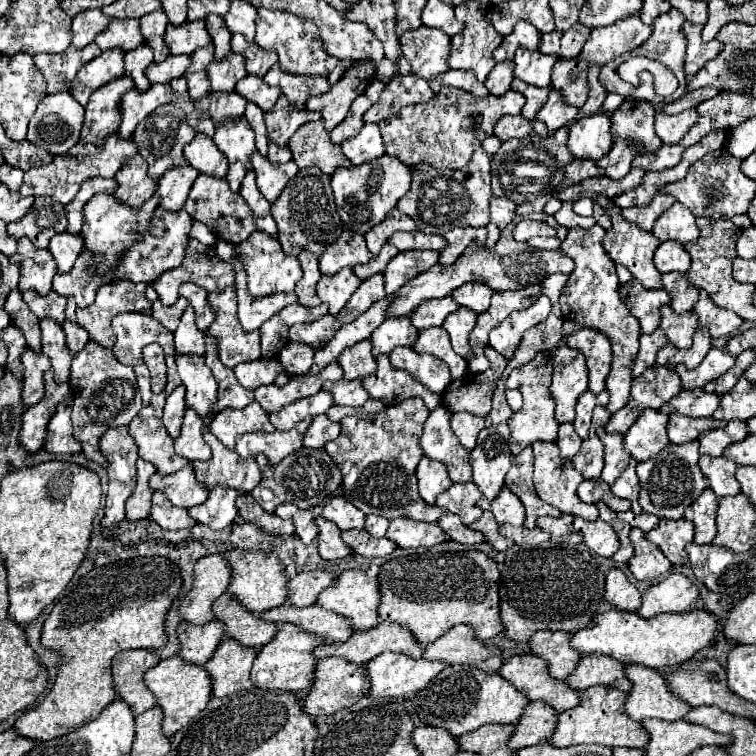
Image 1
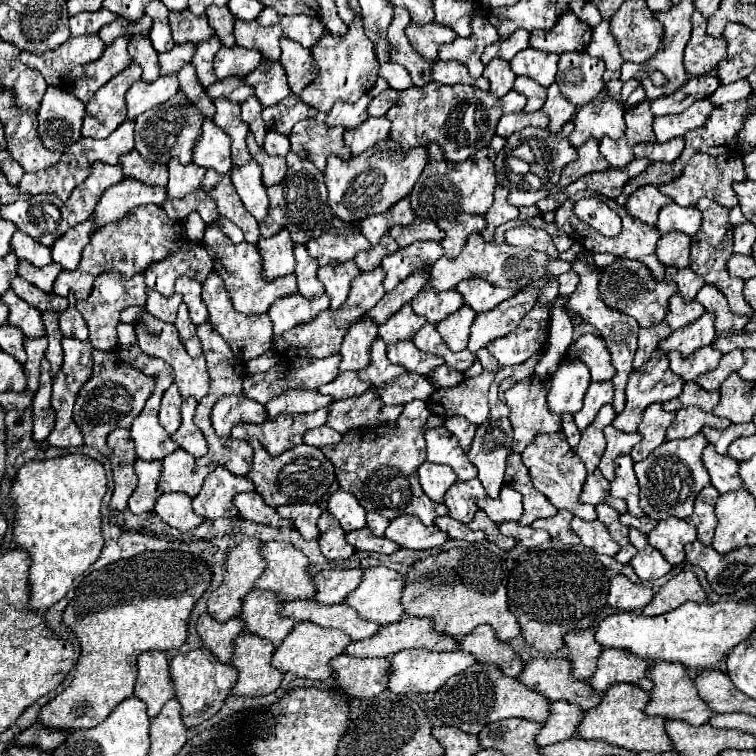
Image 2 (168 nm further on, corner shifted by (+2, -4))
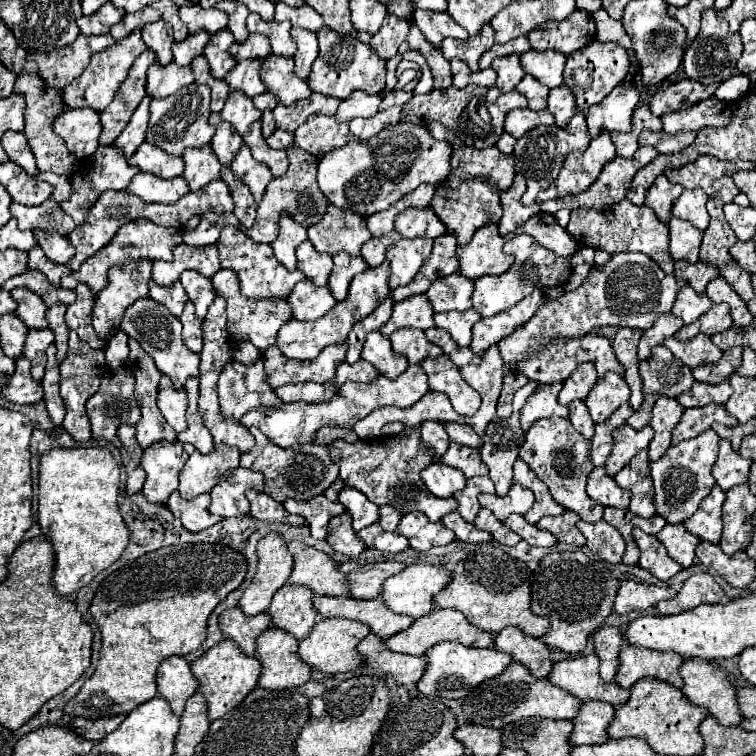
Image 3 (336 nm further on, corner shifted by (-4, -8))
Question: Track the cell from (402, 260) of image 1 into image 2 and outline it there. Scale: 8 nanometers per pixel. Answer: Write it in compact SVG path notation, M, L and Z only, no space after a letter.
M420 241L412 243L404 249L398 249L394 255L382 259L384 277L384 291L392 291L400 281L404 281L410 273L422 271L426 265L436 263L444 255L440 243Z

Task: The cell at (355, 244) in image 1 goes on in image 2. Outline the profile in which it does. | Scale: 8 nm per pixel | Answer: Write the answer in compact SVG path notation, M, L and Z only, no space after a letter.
M336 219L330 231L326 231L322 237L306 243L308 253L320 267L352 261L360 251L368 251L368 247L370 243L360 233L358 223L346 223L342 219Z

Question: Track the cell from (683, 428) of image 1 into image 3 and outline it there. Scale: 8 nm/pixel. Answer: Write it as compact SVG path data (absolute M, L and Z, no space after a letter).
M704 405L704 407L692 407L684 409L684 415L680 417L678 425L672 431L672 445L678 445L680 441L692 439L712 427L712 423L722 423L726 427L734 427L738 421L726 411L724 405Z

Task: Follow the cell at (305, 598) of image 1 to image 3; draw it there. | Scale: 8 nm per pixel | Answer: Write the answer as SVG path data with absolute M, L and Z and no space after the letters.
M370 563L350 573L350 597L354 599L374 599L382 593L382 583L404 571L404 563Z

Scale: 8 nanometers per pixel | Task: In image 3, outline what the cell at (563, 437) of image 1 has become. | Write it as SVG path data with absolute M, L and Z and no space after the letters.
M572 401L570 403L570 421L578 433L582 433L586 439L592 439L594 435L594 421L590 419L590 411L584 401Z

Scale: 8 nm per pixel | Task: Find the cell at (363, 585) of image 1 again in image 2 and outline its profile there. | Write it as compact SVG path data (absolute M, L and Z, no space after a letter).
M366 567L360 587L344 599L346 605L368 621L378 625L390 625L404 615L400 605L400 593L404 587L404 575L388 567Z

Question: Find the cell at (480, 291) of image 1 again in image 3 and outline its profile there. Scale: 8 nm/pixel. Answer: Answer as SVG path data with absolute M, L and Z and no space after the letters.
M524 237L522 249L518 247L516 261L506 273L498 275L498 277L480 277L478 281L474 281L474 295L472 295L474 309L482 317L492 317L496 313L502 313L502 311L514 307L518 301L522 301L526 295L530 295L536 289L564 285L568 281L570 273L572 273L570 257L554 255L544 247L536 247L532 241L526 241L526 237Z

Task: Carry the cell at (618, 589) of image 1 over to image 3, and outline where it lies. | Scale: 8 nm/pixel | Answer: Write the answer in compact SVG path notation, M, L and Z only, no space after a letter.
M624 581L620 583L620 589L614 601L614 609L620 615L632 613L632 611L644 611L662 599L676 597L676 593L678 591L668 585L660 587L660 585L644 585L638 581Z

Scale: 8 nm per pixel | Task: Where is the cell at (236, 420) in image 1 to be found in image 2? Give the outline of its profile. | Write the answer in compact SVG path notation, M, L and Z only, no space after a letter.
M224 395L212 409L212 427L216 435L230 435L232 427L240 423L264 423L266 415L264 405L248 399L246 395Z

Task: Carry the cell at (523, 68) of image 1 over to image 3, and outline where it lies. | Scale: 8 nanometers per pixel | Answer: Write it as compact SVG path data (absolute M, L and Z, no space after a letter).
M526 51L520 55L520 63L526 73L536 77L546 87L562 85L562 71L566 57L558 51Z

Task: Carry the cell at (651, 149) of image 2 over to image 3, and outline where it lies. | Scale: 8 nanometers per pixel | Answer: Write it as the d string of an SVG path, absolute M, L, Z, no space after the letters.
M660 131L660 133L650 133L648 145L656 147L660 153L678 153L686 149L694 139L696 133L692 131L680 131L678 135L664 135L664 131Z

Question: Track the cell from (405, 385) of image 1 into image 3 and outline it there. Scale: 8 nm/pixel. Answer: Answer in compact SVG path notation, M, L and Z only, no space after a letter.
M370 331L370 335L366 335L362 359L372 363L382 375L390 379L396 379L408 367L408 359L394 355L390 347L390 339L380 335L380 331Z

